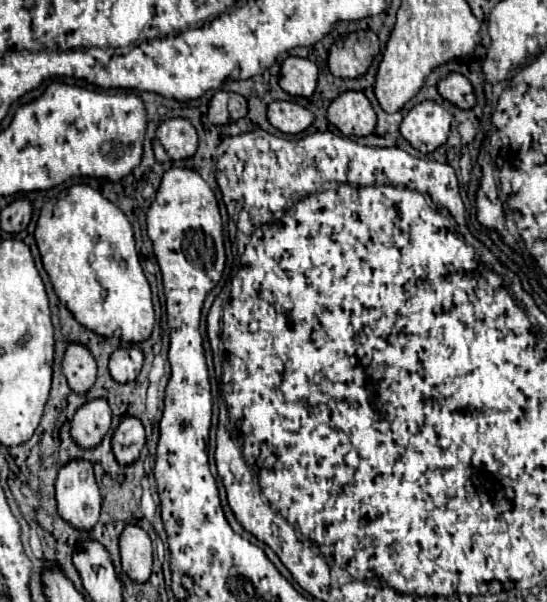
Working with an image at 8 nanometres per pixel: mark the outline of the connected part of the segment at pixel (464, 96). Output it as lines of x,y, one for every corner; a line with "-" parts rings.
449,73
447,77
443,77
437,83
437,89
445,101
449,101
461,109
471,109
475,105
473,87
461,73

